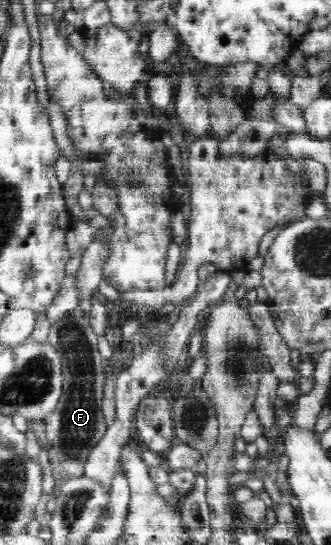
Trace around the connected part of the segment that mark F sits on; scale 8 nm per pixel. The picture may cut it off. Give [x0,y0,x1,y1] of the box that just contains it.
[43,307,107,488]

